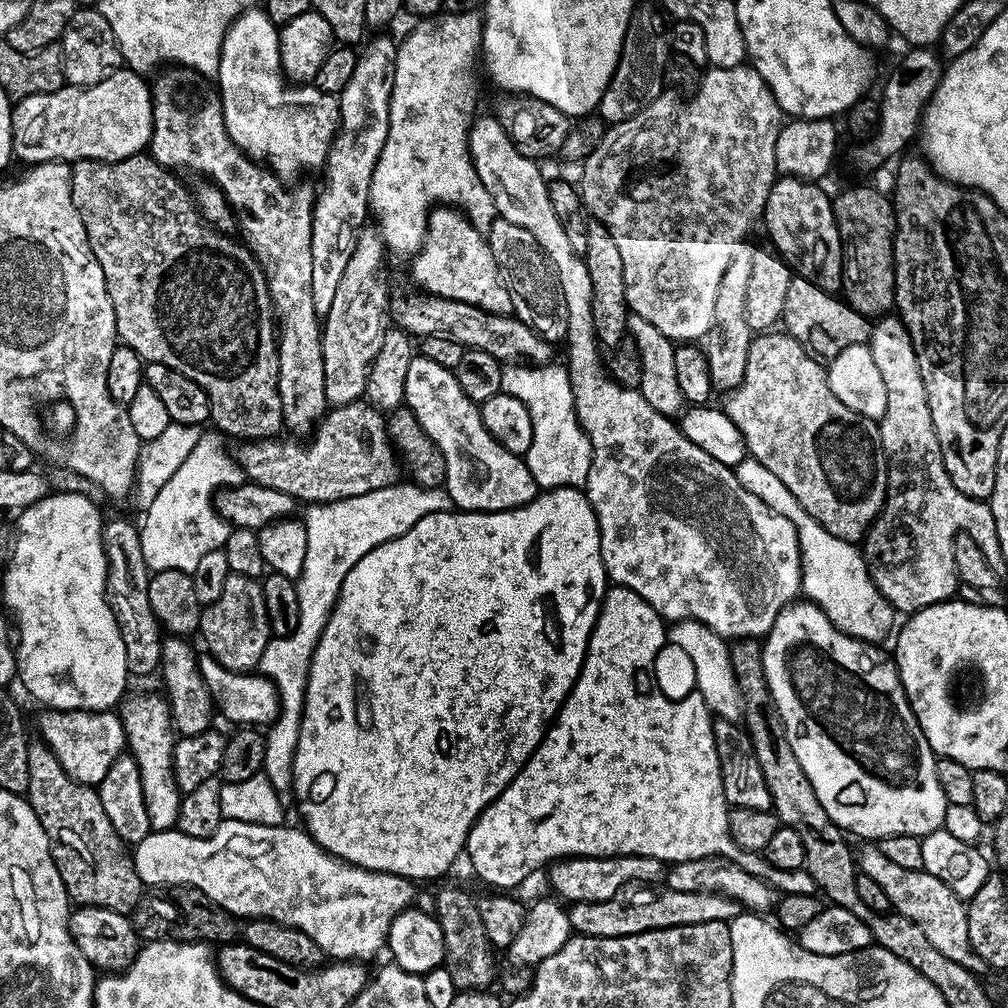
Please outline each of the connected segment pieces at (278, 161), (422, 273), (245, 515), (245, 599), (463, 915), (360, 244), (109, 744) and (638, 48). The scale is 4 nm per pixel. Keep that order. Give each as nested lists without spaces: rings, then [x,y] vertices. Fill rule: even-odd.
[[[249,7],[224,35],[218,91],[228,137],[253,160],[266,162],[281,178],[296,176],[311,168],[323,169],[328,163],[328,149],[340,130],[340,101],[336,96],[313,91],[312,100],[304,104],[308,111],[304,116],[296,88],[299,87],[289,83],[280,65],[277,25],[272,24],[259,7]],[[312,136],[316,136],[316,145],[312,145]]]
[[[436,206],[428,214],[428,232],[420,251],[411,257],[412,280],[421,293],[458,302],[470,302],[499,316],[513,315],[510,290],[500,277],[498,262],[490,250],[485,233],[476,228],[459,208]]]
[[[248,480],[242,484],[219,489],[214,497],[214,503],[217,512],[227,524],[235,528],[259,530],[258,546],[262,546],[262,558],[271,571],[286,574],[286,578],[295,581],[300,577],[302,562],[306,562],[306,526],[300,518],[276,520],[290,515],[298,507],[295,497],[269,487],[258,486]],[[272,521],[274,521],[273,524],[269,524]]]
[[[229,574],[218,602],[207,605],[200,614],[198,636],[204,639],[204,644],[208,647],[205,648],[207,655],[226,666],[226,670],[251,673],[259,669],[262,650],[266,650],[273,635],[266,614],[264,586],[260,580]]]
[[[444,888],[436,896],[434,907],[436,921],[442,926],[444,935],[444,962],[454,986],[461,992],[482,992],[491,989],[498,980],[496,968],[497,949],[493,948],[478,914],[478,900],[464,888]]]
[[[371,226],[361,228],[354,246],[354,254],[350,254],[350,262],[346,262],[346,271],[342,273],[342,282],[338,282],[338,290],[334,293],[334,303],[331,304],[328,312],[323,313],[320,345],[322,346],[322,370],[326,382],[326,398],[329,405],[353,404],[364,396],[370,366],[378,354],[386,331],[384,316],[386,320],[386,313],[390,308],[388,280],[384,277],[384,256],[386,257],[386,249],[379,231]]]
[[[57,708],[41,711],[36,724],[40,727],[39,739],[47,746],[54,758],[62,762],[62,770],[79,784],[99,786],[106,778],[106,770],[114,766],[119,756],[125,755],[126,743],[123,722],[115,711],[63,712]]]
[[[641,3],[632,11],[632,17],[626,26],[618,66],[600,99],[598,115],[605,125],[626,122],[634,118],[634,114],[650,106],[650,102],[665,95],[670,59],[670,24],[665,13],[655,3],[652,4]]]

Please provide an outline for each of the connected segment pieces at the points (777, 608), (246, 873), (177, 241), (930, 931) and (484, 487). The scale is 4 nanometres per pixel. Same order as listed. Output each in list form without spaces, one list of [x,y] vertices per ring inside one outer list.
[[[492,114],[474,121],[473,124],[471,121],[470,131],[466,136],[466,152],[470,157],[470,163],[476,167],[481,189],[486,193],[497,217],[506,222],[514,222],[514,226],[522,226],[522,230],[530,230],[530,234],[534,234],[538,246],[542,246],[542,250],[548,255],[548,261],[552,264],[552,269],[555,270],[558,282],[562,286],[562,294],[566,298],[566,314],[568,315],[568,334],[566,337],[568,360],[566,359],[566,367],[572,383],[576,417],[592,447],[592,465],[588,475],[586,495],[594,514],[598,518],[600,553],[602,554],[604,569],[608,572],[609,581],[613,585],[634,590],[634,594],[638,594],[659,616],[663,616],[665,621],[701,620],[709,628],[713,628],[718,635],[725,638],[763,638],[767,636],[781,610],[793,603],[802,592],[800,543],[798,542],[798,534],[794,530],[794,522],[790,522],[790,518],[782,518],[782,514],[770,510],[770,506],[766,506],[766,502],[762,502],[762,498],[750,494],[750,490],[746,490],[742,486],[742,482],[738,482],[733,469],[722,466],[722,462],[714,462],[714,458],[710,458],[710,454],[706,454],[706,450],[694,446],[694,442],[690,442],[690,438],[686,438],[686,434],[680,431],[679,423],[675,419],[663,416],[658,410],[654,410],[654,406],[650,406],[650,402],[646,402],[646,398],[639,390],[622,386],[609,376],[602,356],[600,360],[602,345],[594,334],[594,313],[590,306],[590,298],[592,297],[590,272],[586,270],[583,255],[576,252],[574,246],[570,246],[570,238],[566,238],[566,230],[562,230],[562,222],[558,222],[558,214],[554,214],[554,206],[550,206],[548,180],[546,176],[540,173],[541,165],[537,161],[518,154],[514,142],[508,137],[508,132],[502,130],[502,126]]]
[[[224,820],[223,823],[214,830],[214,834],[210,834],[208,838],[188,837],[179,830],[165,832],[151,831],[146,838],[142,838],[142,842],[138,842],[134,845],[132,861],[136,867],[136,873],[138,874],[141,885],[168,884],[164,886],[187,886],[196,888],[202,894],[206,894],[212,903],[220,908],[224,908],[237,918],[272,920],[274,923],[284,924],[286,927],[294,927],[300,931],[304,931],[306,935],[309,935],[310,938],[321,947],[321,950],[323,950],[325,954],[336,960],[368,962],[371,956],[379,954],[380,948],[382,952],[382,949],[388,943],[388,931],[394,922],[394,918],[398,918],[398,914],[413,903],[412,895],[415,894],[417,885],[406,876],[395,876],[389,872],[368,872],[365,868],[355,868],[353,864],[346,864],[342,860],[337,860],[336,857],[331,856],[325,848],[318,847],[315,840],[308,835],[303,827],[280,827],[281,825],[279,823],[260,825],[244,821]]]
[[[137,154],[125,160],[78,160],[71,165],[72,197],[78,210],[78,218],[82,218],[82,226],[86,226],[86,238],[90,242],[90,250],[94,258],[98,258],[98,266],[102,266],[102,274],[106,278],[106,290],[110,294],[110,302],[114,308],[116,319],[116,335],[119,343],[125,348],[134,350],[141,361],[150,364],[161,364],[178,370],[178,374],[186,374],[202,390],[208,399],[212,411],[210,420],[215,431],[225,437],[233,436],[236,442],[249,440],[266,440],[281,435],[284,428],[282,414],[282,398],[278,394],[278,332],[274,327],[274,309],[272,295],[268,292],[268,277],[259,260],[252,254],[251,248],[245,246],[239,239],[231,240],[231,235],[225,234],[219,228],[212,227],[200,215],[196,201],[178,181],[173,173],[157,164],[148,154]]]
[[[864,842],[861,843],[861,848],[858,848],[858,868],[863,875],[869,876],[870,878],[874,878],[874,882],[878,882],[878,886],[882,886],[882,891],[886,894],[886,898],[890,898],[890,902],[892,903],[893,909],[899,912],[900,915],[905,916],[906,918],[910,918],[910,922],[914,922],[914,926],[919,926],[922,929],[922,934],[926,934],[927,940],[933,946],[940,951],[941,954],[946,954],[946,958],[950,958],[954,962],[958,962],[962,966],[966,966],[967,968],[976,970],[981,967],[980,959],[976,957],[976,952],[973,950],[970,944],[970,926],[968,925],[968,906],[965,901],[962,901],[958,898],[958,894],[954,894],[954,890],[950,890],[950,886],[946,886],[946,882],[942,882],[942,878],[934,878],[934,874],[930,874],[929,872],[918,870],[918,869],[906,869],[905,866],[898,866],[895,862],[890,862],[890,859],[886,858],[886,855],[882,854],[882,850],[877,848],[877,845],[872,842]]]
[[[419,354],[413,355],[410,370],[406,370],[406,386],[404,387],[404,404],[414,410],[414,418],[422,422],[422,430],[430,434],[430,438],[442,450],[446,458],[446,478],[443,487],[450,494],[453,505],[466,512],[510,512],[513,508],[521,508],[529,504],[538,494],[534,474],[530,474],[525,457],[515,456],[506,450],[486,430],[480,417],[479,407],[466,394],[462,394],[462,386],[458,386],[458,378],[453,369],[438,366],[438,362],[430,362],[430,358]]]

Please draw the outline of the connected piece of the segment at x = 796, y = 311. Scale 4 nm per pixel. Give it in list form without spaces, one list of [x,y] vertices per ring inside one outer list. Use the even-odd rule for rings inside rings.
[[[793,275],[790,286],[786,289],[782,328],[815,360],[827,362],[838,358],[838,354],[842,354],[842,350],[849,346],[867,344],[872,336],[872,325],[873,321],[854,310],[847,300],[814,286],[802,275]]]

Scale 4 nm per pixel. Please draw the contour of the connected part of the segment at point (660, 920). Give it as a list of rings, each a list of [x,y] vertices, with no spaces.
[[[636,886],[615,900],[572,904],[568,908],[568,917],[573,933],[598,938],[622,938],[650,930],[694,926],[698,922],[727,922],[740,915],[741,911],[735,900],[720,892],[670,890],[667,886]]]

